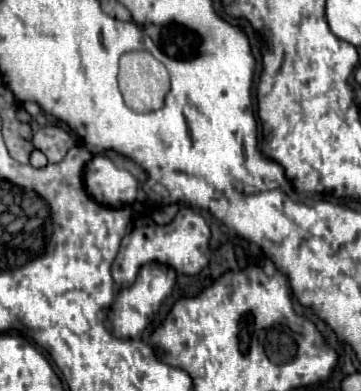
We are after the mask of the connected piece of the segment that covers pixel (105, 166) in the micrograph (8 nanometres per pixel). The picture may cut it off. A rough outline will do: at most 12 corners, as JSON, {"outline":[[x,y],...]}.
{"outline":[[108,157],[86,165],[88,193],[106,207],[132,205],[138,181]]}

